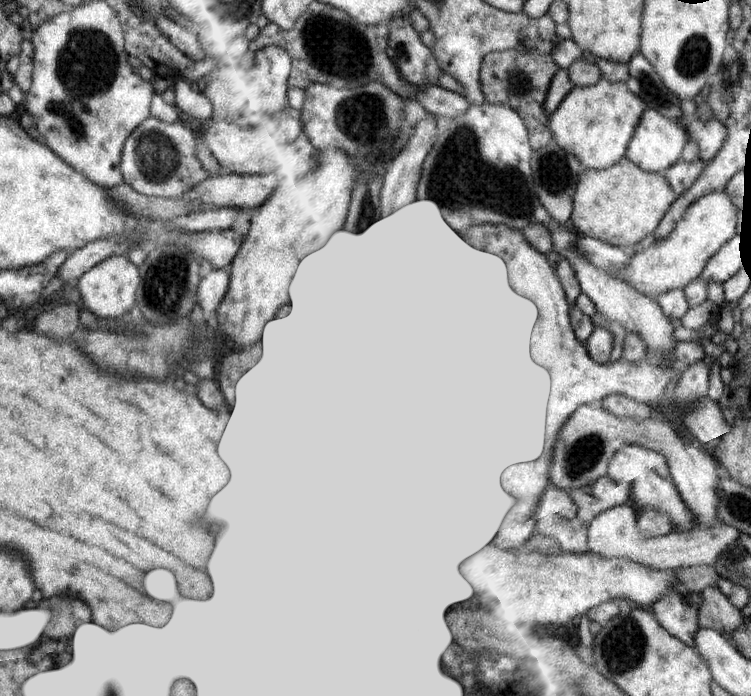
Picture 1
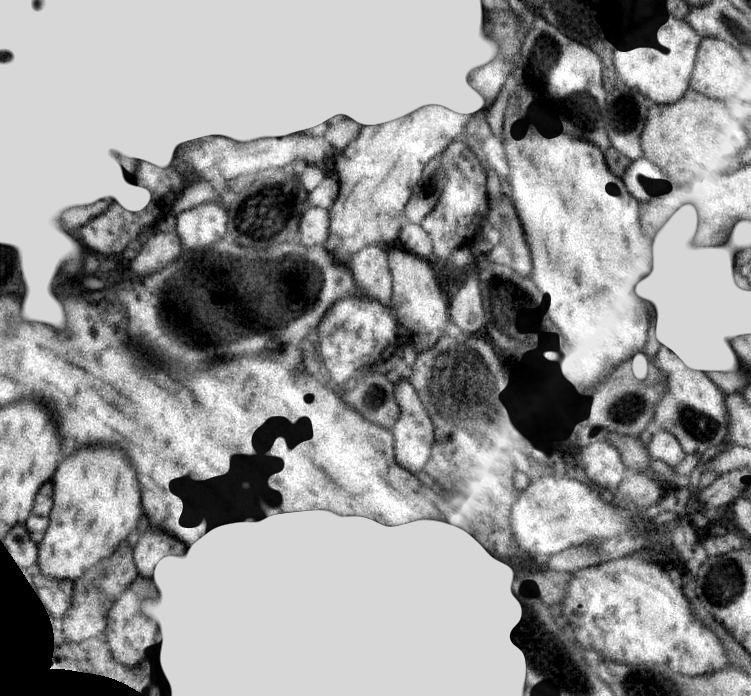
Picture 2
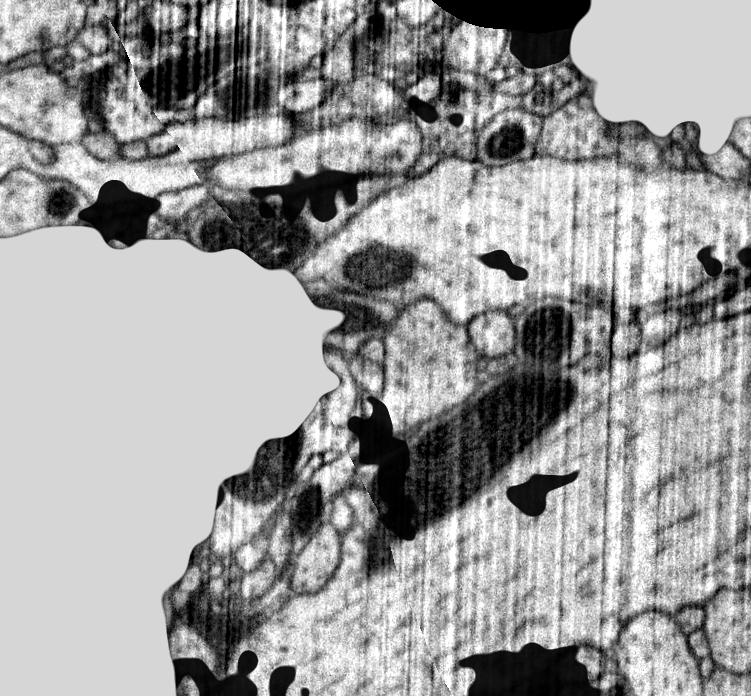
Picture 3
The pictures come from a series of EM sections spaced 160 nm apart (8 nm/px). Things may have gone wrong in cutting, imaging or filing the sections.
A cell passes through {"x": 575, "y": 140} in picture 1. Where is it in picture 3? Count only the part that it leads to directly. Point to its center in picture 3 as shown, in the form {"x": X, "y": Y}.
{"x": 35, "y": 103}

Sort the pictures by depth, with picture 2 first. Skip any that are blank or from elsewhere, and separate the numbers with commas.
2, 1, 3

